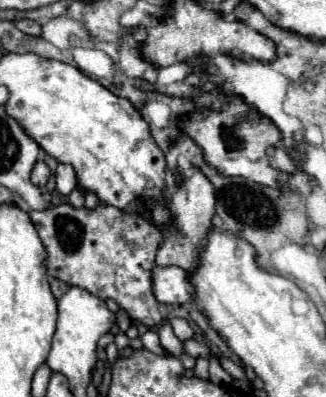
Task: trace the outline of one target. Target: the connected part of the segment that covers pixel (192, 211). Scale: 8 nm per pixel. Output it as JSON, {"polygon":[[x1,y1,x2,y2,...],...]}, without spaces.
{"polygon":[[194,168,192,176,184,178,170,196,170,208,176,214,176,228,164,238,162,246,156,252,158,266,180,266,186,272,196,270,198,254,202,252,202,248,206,244,206,234,212,226,214,204,216,204,216,198,214,198,212,182,198,168]]}

